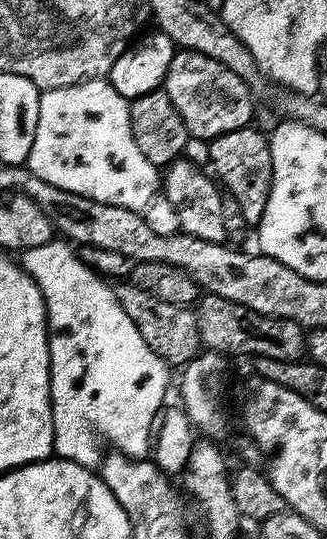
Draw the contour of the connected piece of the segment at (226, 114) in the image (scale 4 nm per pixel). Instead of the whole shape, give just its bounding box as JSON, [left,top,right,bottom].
[164,51,254,142]

